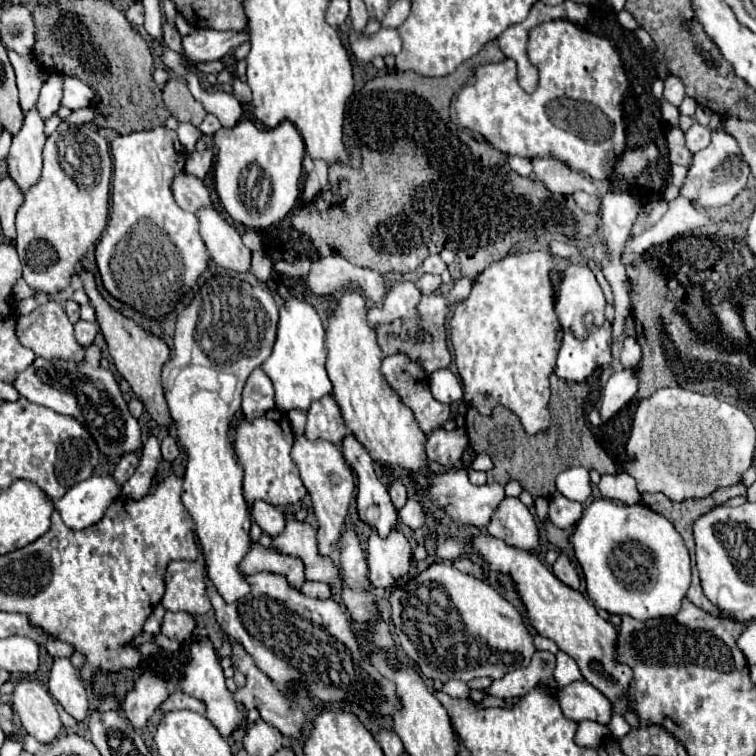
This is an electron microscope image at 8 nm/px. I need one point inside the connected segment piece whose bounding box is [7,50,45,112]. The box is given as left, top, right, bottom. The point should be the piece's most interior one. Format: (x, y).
(29, 70)

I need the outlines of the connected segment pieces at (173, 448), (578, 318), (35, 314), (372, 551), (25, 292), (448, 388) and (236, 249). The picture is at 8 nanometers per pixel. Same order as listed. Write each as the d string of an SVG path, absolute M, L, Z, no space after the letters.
M173 436L163 438L161 454L163 454L163 460L167 460L167 462L173 462L179 456L179 446L177 446L177 440Z
M571 264L565 270L565 278L559 286L559 294L555 302L555 311L561 327L572 330L576 338L587 337L583 317L587 312L593 312L595 324L605 322L605 296L595 278L595 274L587 266Z
M47 300L41 306L37 306L31 314L19 316L17 320L17 338L23 346L31 348L37 356L47 358L47 360L71 360L77 366L85 362L85 350L87 346L79 344L73 334L73 324L69 322L63 306L59 302Z
M375 530L369 536L369 576L377 588L391 588L407 572L411 562L411 546L403 532L393 530L381 538Z
M19 278L17 284L15 284L15 288L13 288L13 296L17 300L23 300L23 298L29 298L29 296L37 296L37 292L33 288L29 288L23 278Z
M449 368L435 370L435 372L429 376L429 386L431 386L433 396L435 396L439 402L443 402L443 404L453 404L453 402L457 402L457 400L463 400L461 382L459 382L459 378L457 378Z
M213 206L199 208L197 216L201 226L199 232L211 258L223 268L247 272L251 264L251 252L241 242L239 232Z

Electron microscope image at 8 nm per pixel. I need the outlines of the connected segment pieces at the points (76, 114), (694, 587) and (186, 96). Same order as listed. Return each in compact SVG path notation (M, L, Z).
M83 108L73 111L66 121L71 124L81 125L83 123L93 122L94 118L95 113L92 109Z
M693 582L693 584L691 584L691 588L689 588L689 592L687 592L687 598L689 598L695 606L703 608L705 612L709 612L711 616L721 616L719 608L715 608L715 606L713 606L705 596L703 596L703 590L701 590L701 586L699 586L697 582Z
M177 78L167 80L161 92L163 92L163 102L167 110L175 120L191 122L193 126L199 126L201 120L207 116L203 104L191 96L183 80L177 80Z

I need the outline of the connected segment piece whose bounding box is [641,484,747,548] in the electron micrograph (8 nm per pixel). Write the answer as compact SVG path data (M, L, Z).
M743 484L737 486L729 486L729 488L719 488L713 496L707 496L703 500L683 500L683 502L671 502L667 500L663 494L643 494L643 504L651 506L655 512L659 512L661 516L665 516L675 528L677 532L683 536L685 546L693 548L693 522L703 516L705 512L709 512L713 506L719 506L721 502L735 498L735 496L745 496L747 488Z

